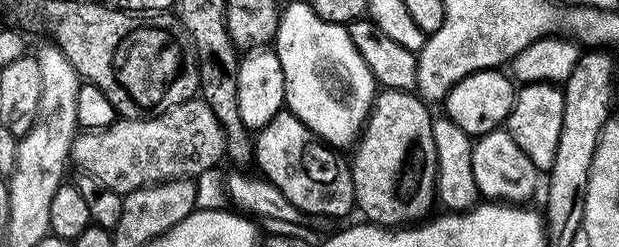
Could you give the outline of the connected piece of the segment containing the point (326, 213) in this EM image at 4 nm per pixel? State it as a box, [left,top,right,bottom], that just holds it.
[254,111,356,217]

